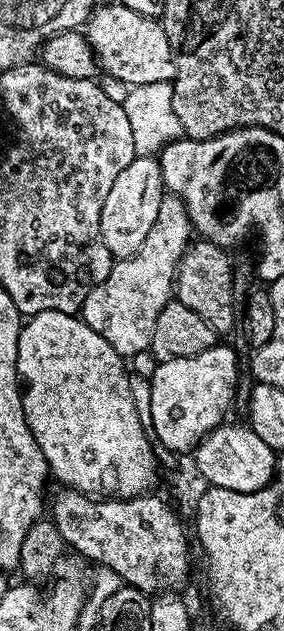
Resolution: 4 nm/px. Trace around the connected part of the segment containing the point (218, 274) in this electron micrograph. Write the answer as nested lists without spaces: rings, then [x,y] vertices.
[[[202,238],[196,239],[187,245],[186,252],[179,260],[179,271],[175,274],[175,290],[174,299],[181,301],[185,306],[189,306],[189,310],[201,318],[205,318],[205,322],[209,322],[209,326],[213,326],[213,330],[220,336],[227,336],[235,328],[235,307],[236,301],[231,294],[231,281],[233,279],[233,263],[229,257],[228,249],[218,248],[211,240]]]

